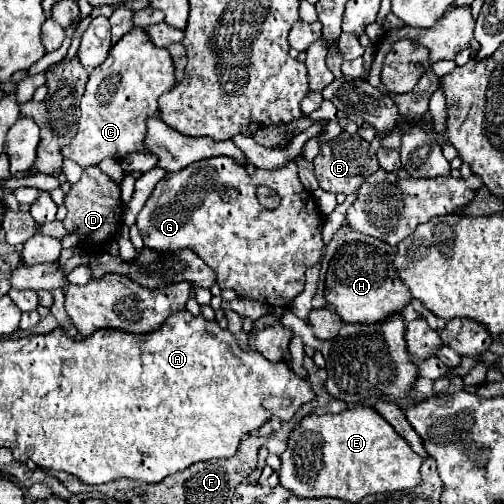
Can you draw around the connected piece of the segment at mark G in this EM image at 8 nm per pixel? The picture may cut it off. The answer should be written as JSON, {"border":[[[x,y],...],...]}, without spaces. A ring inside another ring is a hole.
{"border":[[[214,156],[190,164],[180,172],[166,172],[136,220],[146,248],[158,252],[192,248],[216,272],[220,288],[232,288],[240,298],[284,308],[290,306],[290,302],[302,292],[306,268],[312,268],[320,262],[324,250],[322,224],[322,214],[318,212],[318,204],[312,192],[308,192],[300,184],[296,162],[288,162],[280,170],[248,174],[246,166],[236,166],[236,160],[228,156]],[[258,184],[264,184],[278,192],[280,206],[276,210],[266,210],[260,206],[260,202],[256,200]]]}

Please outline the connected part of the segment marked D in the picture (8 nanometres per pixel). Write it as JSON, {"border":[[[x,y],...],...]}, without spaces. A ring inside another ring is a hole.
{"border":[[[90,166],[84,170],[80,182],[72,184],[70,192],[64,198],[64,206],[68,216],[64,218],[64,228],[70,234],[78,236],[78,248],[86,254],[96,254],[102,246],[112,240],[122,224],[122,202],[120,202],[120,188],[118,184],[104,174],[98,166]]]}

